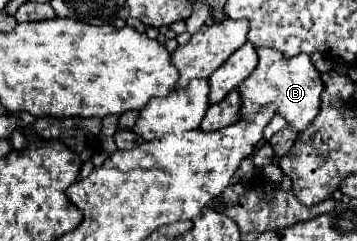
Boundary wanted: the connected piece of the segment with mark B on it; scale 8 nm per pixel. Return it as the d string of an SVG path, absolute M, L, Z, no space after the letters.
M259 48L257 54L259 54L257 68L237 88L243 96L241 116L243 118L255 116L259 108L273 102L277 106L277 114L281 114L289 122L289 126L293 126L297 132L303 132L321 110L321 94L325 90L321 74L317 72L311 58L305 54L295 58L285 58L281 52L269 48Z

